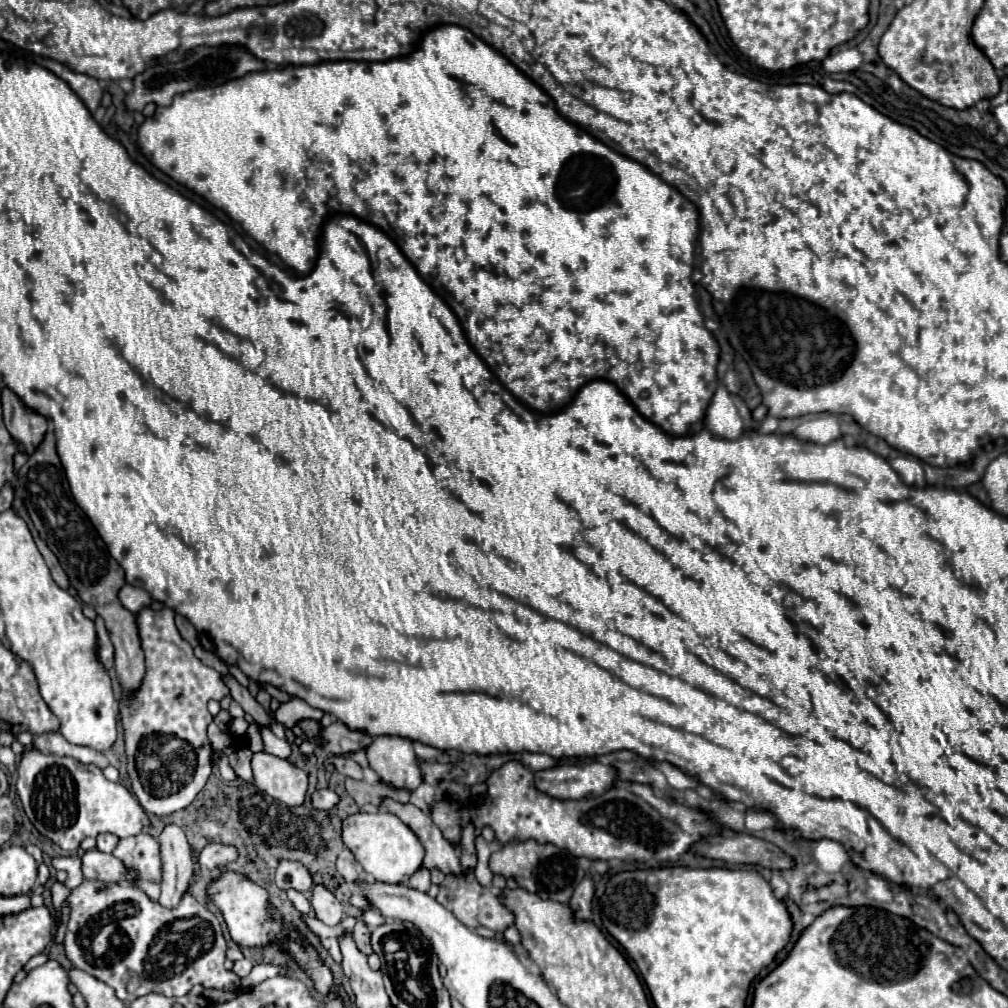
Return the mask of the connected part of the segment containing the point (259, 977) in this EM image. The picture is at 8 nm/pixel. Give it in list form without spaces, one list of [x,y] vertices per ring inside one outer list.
[[[260,963],[256,965],[248,977],[242,979],[242,985],[248,985],[248,987],[254,987],[258,983],[262,983],[264,979],[268,977],[274,977],[274,975],[286,975],[286,965],[270,965],[270,963]]]

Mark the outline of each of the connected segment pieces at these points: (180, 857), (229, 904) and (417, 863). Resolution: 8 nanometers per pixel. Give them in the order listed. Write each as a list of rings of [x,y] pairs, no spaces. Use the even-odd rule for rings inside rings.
[[[166,825],[158,837],[162,855],[162,895],[160,903],[164,907],[174,907],[186,893],[192,881],[192,859],[186,835],[176,825]]]
[[[226,871],[220,875],[220,879],[208,885],[208,893],[210,893],[210,899],[220,907],[226,919],[228,931],[238,945],[262,947],[262,945],[282,939],[282,925],[280,925],[278,913],[268,905],[266,889],[258,887],[250,879],[242,879],[240,875]]]
[[[360,811],[356,815],[350,815],[348,819],[344,819],[342,839],[344,845],[356,857],[356,861],[362,865],[362,869],[376,881],[406,883],[422,867],[424,859],[422,843],[418,841],[414,831],[406,827],[406,823],[402,823],[396,815],[388,811],[376,811],[376,813]]]

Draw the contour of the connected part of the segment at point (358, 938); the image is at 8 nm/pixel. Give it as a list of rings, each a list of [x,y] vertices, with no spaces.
[[[358,923],[358,925],[354,927],[352,939],[354,939],[356,947],[358,947],[366,957],[368,957],[368,955],[372,955],[372,947],[370,947],[370,929],[368,929],[366,925]]]

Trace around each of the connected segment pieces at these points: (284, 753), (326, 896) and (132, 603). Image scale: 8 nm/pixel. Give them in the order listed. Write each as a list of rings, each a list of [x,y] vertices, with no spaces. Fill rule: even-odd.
[[[261,728],[260,735],[262,735],[262,739],[264,739],[264,749],[266,749],[266,753],[276,755],[276,757],[280,757],[280,759],[288,759],[288,757],[290,757],[292,749],[290,749],[290,743],[288,743],[286,739],[278,739],[268,728]]]
[[[314,885],[314,889],[312,889],[312,901],[310,903],[312,903],[314,911],[316,911],[316,917],[322,923],[330,925],[330,927],[338,925],[342,921],[342,917],[344,917],[340,901],[326,887],[322,887],[322,885]]]
[[[124,585],[118,593],[118,599],[120,599],[122,607],[126,607],[132,613],[138,613],[144,607],[150,607],[150,603],[152,603],[150,595],[144,589],[138,589],[138,587],[132,587],[132,585]]]

